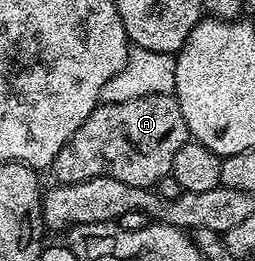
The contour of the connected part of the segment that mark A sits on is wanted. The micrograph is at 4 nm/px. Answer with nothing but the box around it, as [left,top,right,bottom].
[52,93,191,188]

